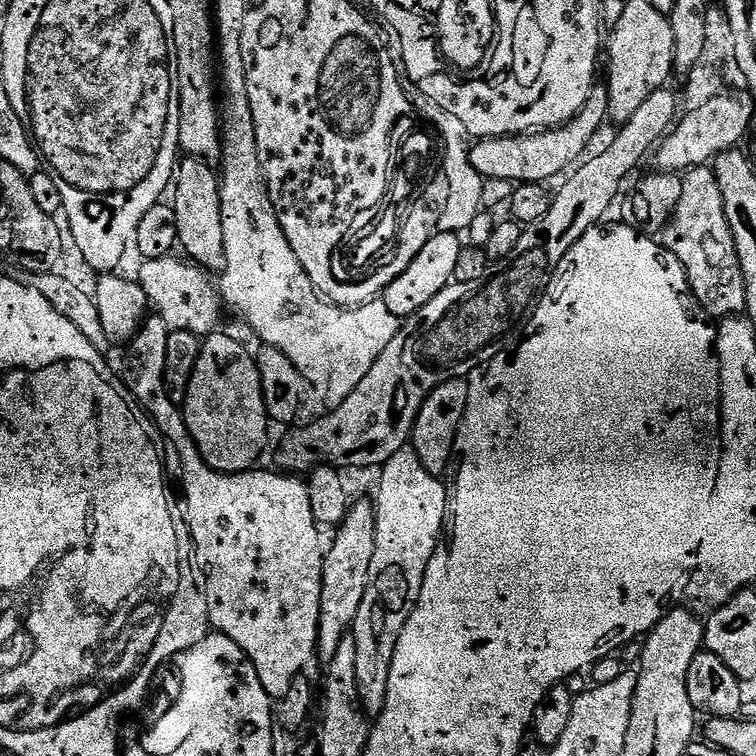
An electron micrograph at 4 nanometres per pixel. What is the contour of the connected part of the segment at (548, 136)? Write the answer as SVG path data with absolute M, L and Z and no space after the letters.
M597 86L592 89L586 106L582 106L580 113L567 124L541 131L533 140L523 139L520 136L477 139L470 148L470 162L474 170L478 170L478 174L488 182L512 180L511 182L521 184L542 184L544 179L573 167L589 151L587 148L591 146L592 139L599 134L604 120L608 119L608 90L607 87Z

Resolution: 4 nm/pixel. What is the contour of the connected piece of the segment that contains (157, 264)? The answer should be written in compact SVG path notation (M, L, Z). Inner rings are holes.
M171 254L157 260L144 260L138 283L147 294L155 315L162 317L169 329L186 330L203 338L209 332L217 331L219 325L216 323L220 320L220 300L216 297L216 288L208 281L209 273L205 269L175 258Z

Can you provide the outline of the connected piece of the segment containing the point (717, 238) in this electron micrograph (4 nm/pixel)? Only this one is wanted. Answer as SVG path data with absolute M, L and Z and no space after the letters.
M711 167L689 168L683 173L682 198L679 199L677 210L671 220L663 228L662 248L664 252L674 254L683 262L692 295L696 297L696 303L700 305L701 311L706 316L721 320L727 316L741 315L747 309L745 275L742 274L737 244L734 242L734 236L724 213L722 190L718 190L716 174Z

